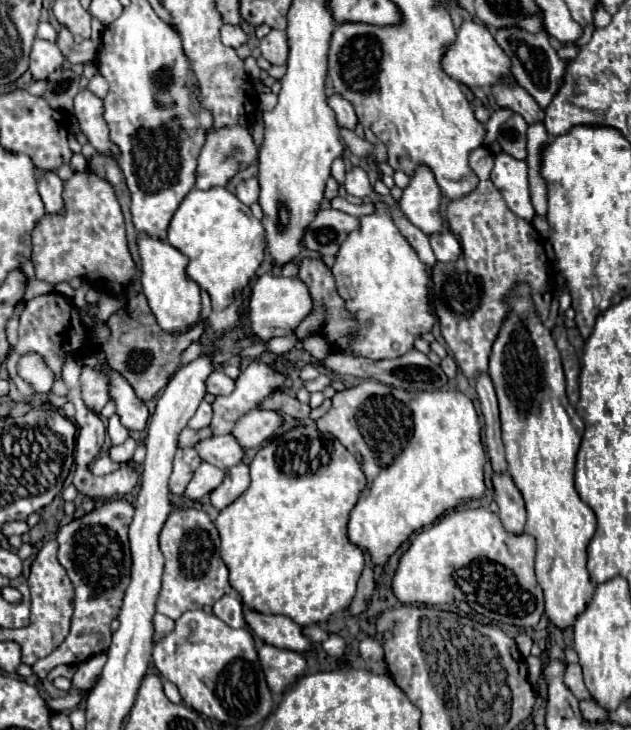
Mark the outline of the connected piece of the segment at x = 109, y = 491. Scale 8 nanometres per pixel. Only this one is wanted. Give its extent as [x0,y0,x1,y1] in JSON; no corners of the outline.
[74,466,136,498]

